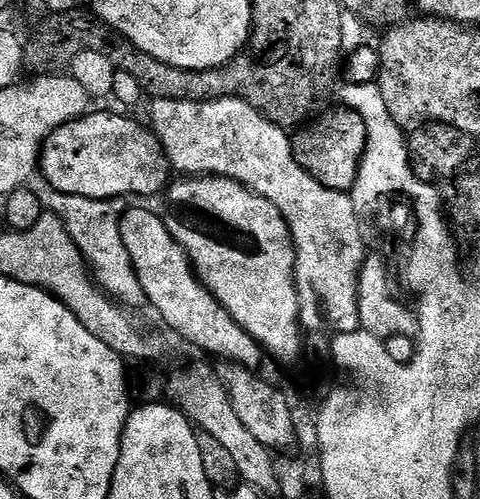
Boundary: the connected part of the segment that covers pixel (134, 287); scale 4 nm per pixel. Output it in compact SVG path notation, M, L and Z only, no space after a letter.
M53 192L50 195L51 212L59 216L67 232L75 241L85 260L93 267L95 280L101 288L123 306L139 311L149 306L150 297L137 275L136 267L130 261L125 242L121 237L121 221L124 218L123 200L82 198Z

